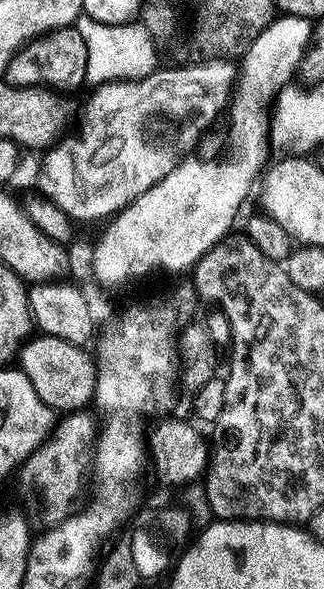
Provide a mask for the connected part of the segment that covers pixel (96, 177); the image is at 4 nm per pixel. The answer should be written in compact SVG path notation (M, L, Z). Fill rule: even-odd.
M209 60L204 64L190 65L188 68L158 68L145 78L107 82L96 87L85 106L81 130L75 131L74 134L66 133L60 141L44 151L39 179L39 187L41 186L42 192L45 193L44 197L64 214L68 214L70 219L77 221L78 218L81 222L93 222L96 218L108 219L132 204L143 192L155 185L155 170L151 170L155 168L155 162L151 160L149 148L143 148L137 128L143 116L153 108L153 102L163 102L163 96L157 98L157 82L159 88L167 88L165 94L171 94L165 96L165 104L175 106L177 92L177 98L183 92L189 97L191 87L187 86L187 82L193 84L189 76L203 76L199 78L201 82L195 80L195 84L199 86L203 82L209 82L212 86L229 86L229 77L232 76L233 70L228 65L232 66L225 60Z

